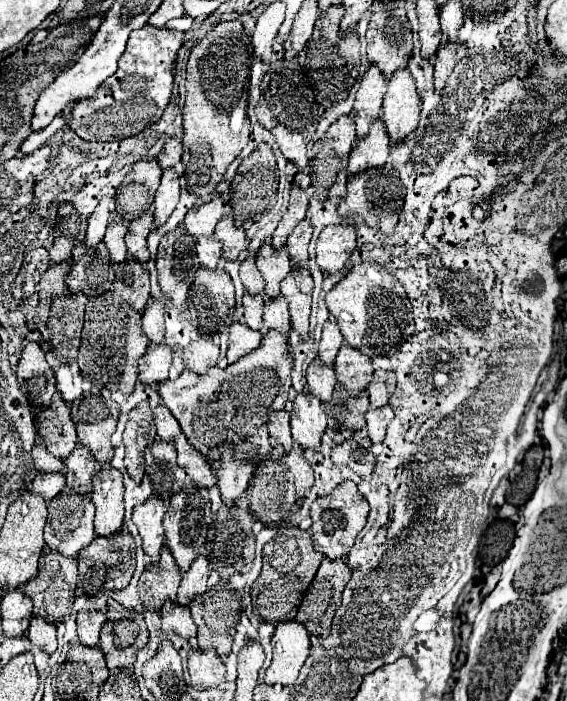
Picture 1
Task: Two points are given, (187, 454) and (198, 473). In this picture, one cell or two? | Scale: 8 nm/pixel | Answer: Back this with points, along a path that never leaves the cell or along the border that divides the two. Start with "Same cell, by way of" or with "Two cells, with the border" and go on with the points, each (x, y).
Same cell, by way of (192, 464)

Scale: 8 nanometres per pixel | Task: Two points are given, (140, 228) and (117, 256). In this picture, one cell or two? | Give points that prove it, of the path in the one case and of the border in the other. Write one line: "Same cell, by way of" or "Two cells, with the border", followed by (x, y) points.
Two cells, with the border (128, 220), (128, 233), (125, 237), (125, 245), (127, 248), (128, 256)

